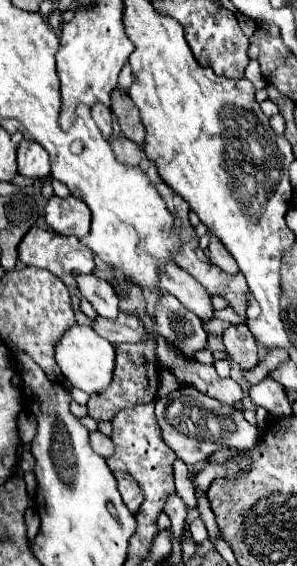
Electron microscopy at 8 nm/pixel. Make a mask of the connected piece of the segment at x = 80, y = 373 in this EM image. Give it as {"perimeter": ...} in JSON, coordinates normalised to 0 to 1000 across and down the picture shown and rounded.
{"perimeter":[[[249,574],[236,585],[209,592],[209,599],[189,610],[189,641],[209,652],[215,666],[256,687],[276,687],[296,698],[310,698],[310,694],[343,694],[343,687],[370,680],[370,670],[384,663],[384,645],[391,645],[391,624],[384,613],[350,595],[337,595],[310,578]]]}

